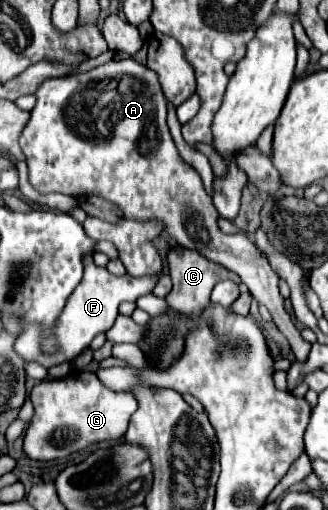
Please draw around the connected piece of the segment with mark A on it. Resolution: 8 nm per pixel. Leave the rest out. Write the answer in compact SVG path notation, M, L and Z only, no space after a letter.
M133 59L107 61L81 75L47 79L35 95L37 105L31 111L29 123L21 131L19 145L29 167L29 181L39 193L63 193L73 197L99 195L115 203L125 219L157 219L159 223L163 223L167 235L175 239L181 247L197 249L199 253L205 253L205 257L209 257L211 261L237 273L251 295L269 309L275 325L289 339L295 357L307 357L311 343L303 341L299 329L285 309L285 299L279 293L277 273L271 269L269 261L257 253L255 245L245 235L221 233L221 229L217 227L217 209L213 209L213 201L207 195L199 173L195 171L195 167L181 159L167 129L167 99L161 91L157 73Z

